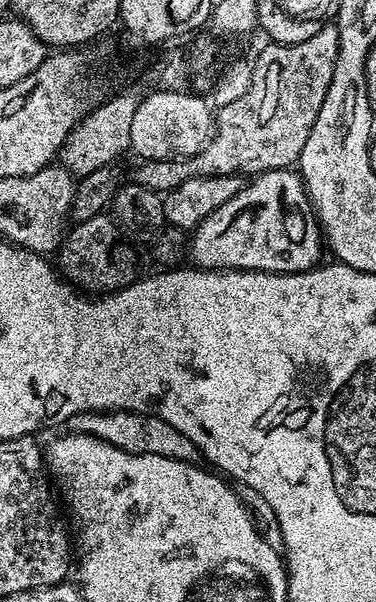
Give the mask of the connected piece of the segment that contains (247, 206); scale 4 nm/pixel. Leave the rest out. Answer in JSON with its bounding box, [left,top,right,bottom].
[189,170,325,275]

